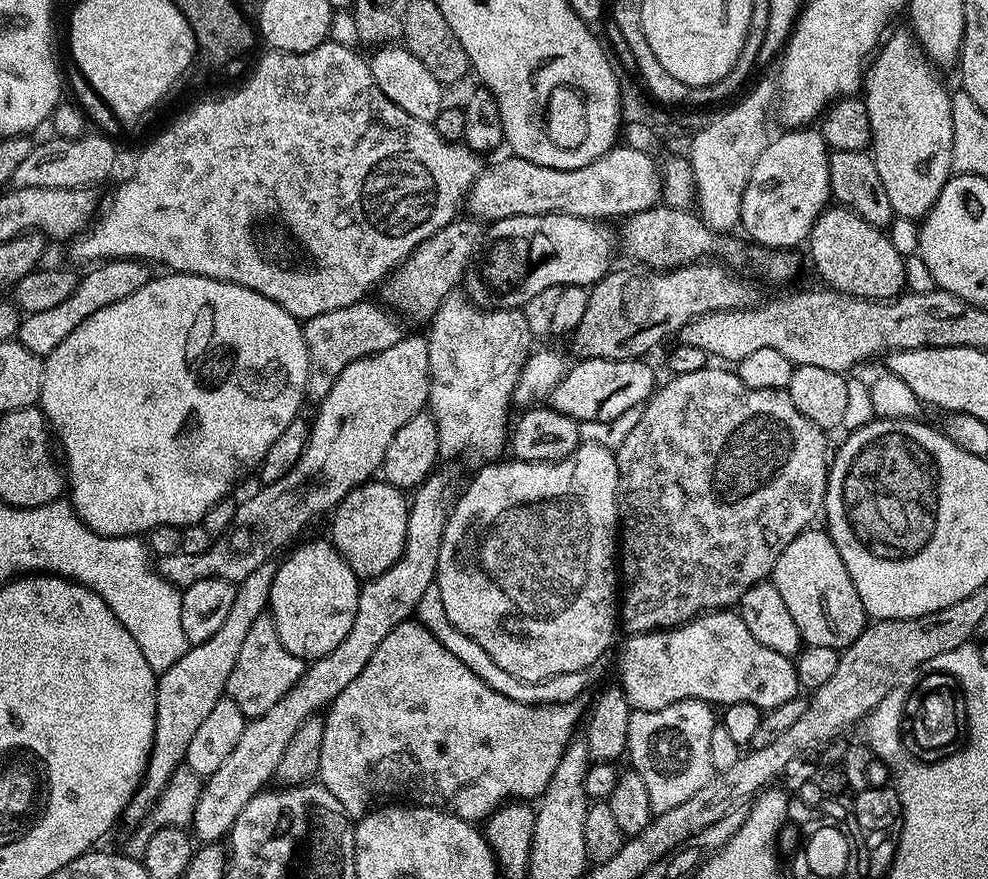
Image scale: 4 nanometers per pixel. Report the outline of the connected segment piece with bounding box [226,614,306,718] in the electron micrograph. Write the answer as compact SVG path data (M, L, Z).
M265 614L254 618L254 626L250 626L246 639L242 641L242 650L238 650L238 658L234 661L234 670L230 670L226 696L237 704L238 710L246 718L261 716L281 700L302 678L305 661L299 660L286 646L282 646L282 638L278 638L276 623L271 615Z

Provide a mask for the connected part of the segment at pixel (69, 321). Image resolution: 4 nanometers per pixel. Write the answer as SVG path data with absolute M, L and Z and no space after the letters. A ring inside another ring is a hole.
M109 260L89 267L88 276L79 277L76 292L66 298L66 302L53 306L51 310L29 312L21 319L18 333L20 344L36 356L49 356L54 346L58 346L58 342L62 342L66 334L78 330L78 326L82 326L82 322L90 318L90 314L102 310L102 306L114 306L114 302L122 302L122 298L130 298L130 294L142 290L142 286L146 286L150 279L148 268L147 263L139 260Z

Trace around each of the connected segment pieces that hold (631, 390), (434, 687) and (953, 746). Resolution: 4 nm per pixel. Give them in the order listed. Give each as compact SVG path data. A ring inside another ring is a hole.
M577 359L564 373L558 386L554 386L550 407L566 414L570 419L583 422L597 420L606 422L626 414L626 410L640 408L651 397L658 381L652 368L643 359L638 360L593 360ZM576 363L576 364L575 364Z
M409 618L394 626L394 630L390 630L390 634L382 638L378 650L374 650L370 662L366 662L362 674L358 674L358 678L354 678L354 682L350 682L350 686L346 686L346 690L342 690L342 694L338 694L338 698L334 698L328 705L322 730L318 780L326 790L330 790L330 794L334 794L334 798L338 798L342 810L350 818L368 815L381 802L407 802L412 806L439 808L469 822L484 822L509 802L528 802L531 801L531 796L543 797L550 778L554 778L554 770L562 754L568 749L568 743L577 735L580 703L579 699L555 704L514 702L512 698L506 698L506 694L498 694L498 690L486 686L486 682L482 682L482 678L478 678L478 674L474 674L474 670L470 670L466 662L454 658L454 654L450 654L450 650L446 650L446 646L442 646L442 642L438 642L438 638L430 634L430 630L426 630L426 626L422 626L415 618Z
M930 672L909 695L906 716L912 720L912 740L925 761L943 760L964 747L968 738L968 715L960 683L944 672Z

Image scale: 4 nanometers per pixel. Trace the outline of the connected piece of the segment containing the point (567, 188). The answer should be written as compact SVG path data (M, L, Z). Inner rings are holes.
M613 146L609 152L602 154L602 158L598 158L594 162L590 162L586 166L578 166L574 170L558 170L557 168L551 168L550 166L538 166L534 162L529 160L523 160L521 156L515 154L509 155L509 160L500 160L497 164L492 164L483 169L477 180L472 184L472 188L469 190L466 197L466 212L469 217L475 218L480 222L495 222L497 220L505 220L506 218L514 218L515 216L545 216L546 214L570 214L571 216L577 216L578 218L586 218L587 220L599 220L601 222L612 222L615 216L619 218L627 218L638 214L642 210L650 210L657 207L661 203L660 191L662 190L662 182L660 181L661 169L652 165L653 157L649 154L642 153L640 150L634 150L627 146Z

